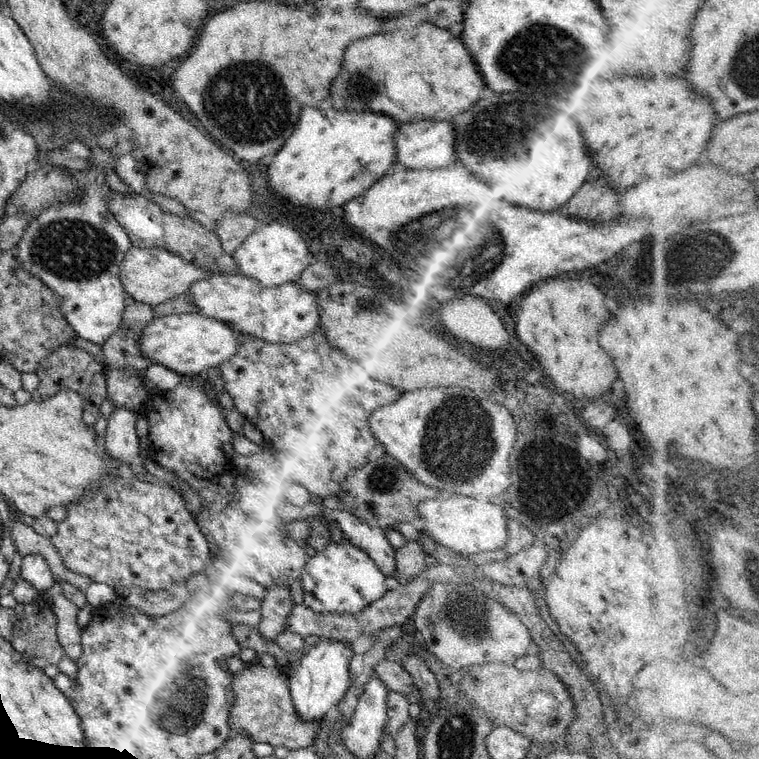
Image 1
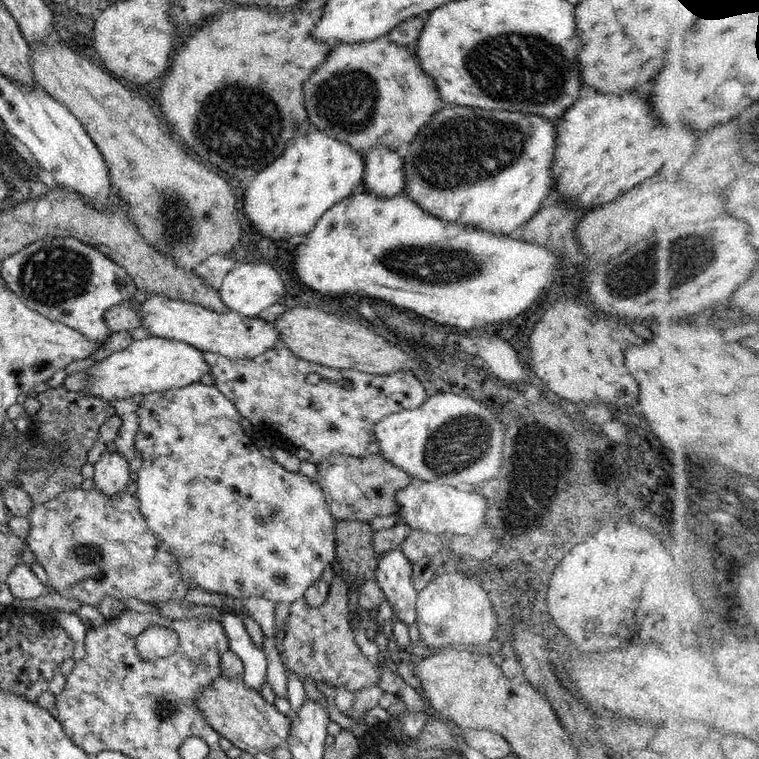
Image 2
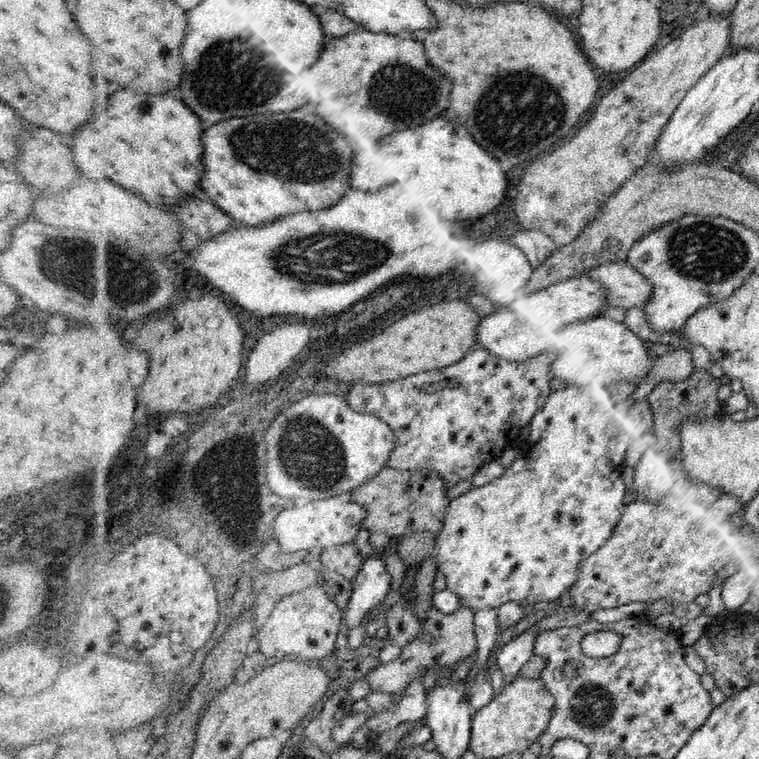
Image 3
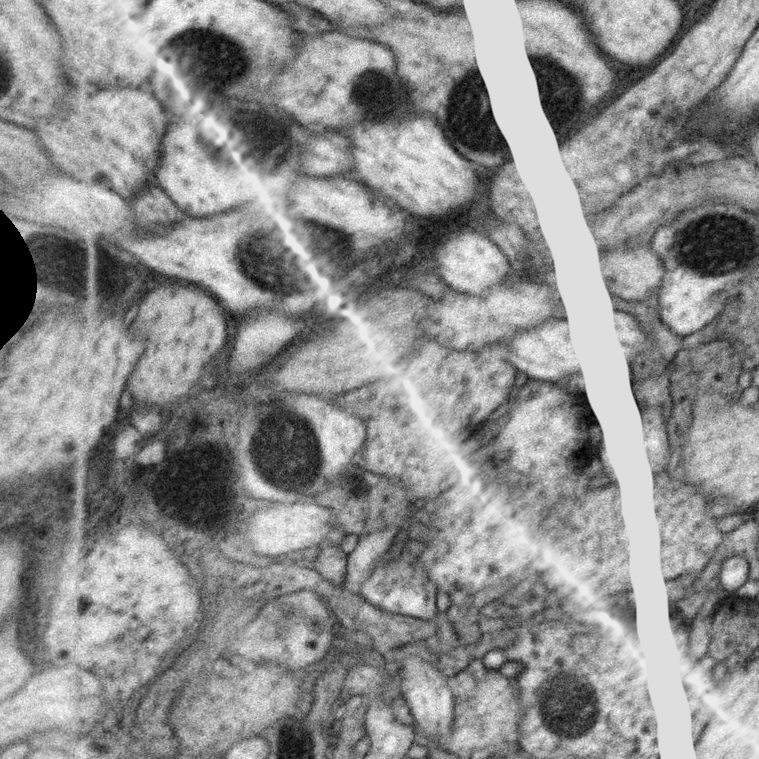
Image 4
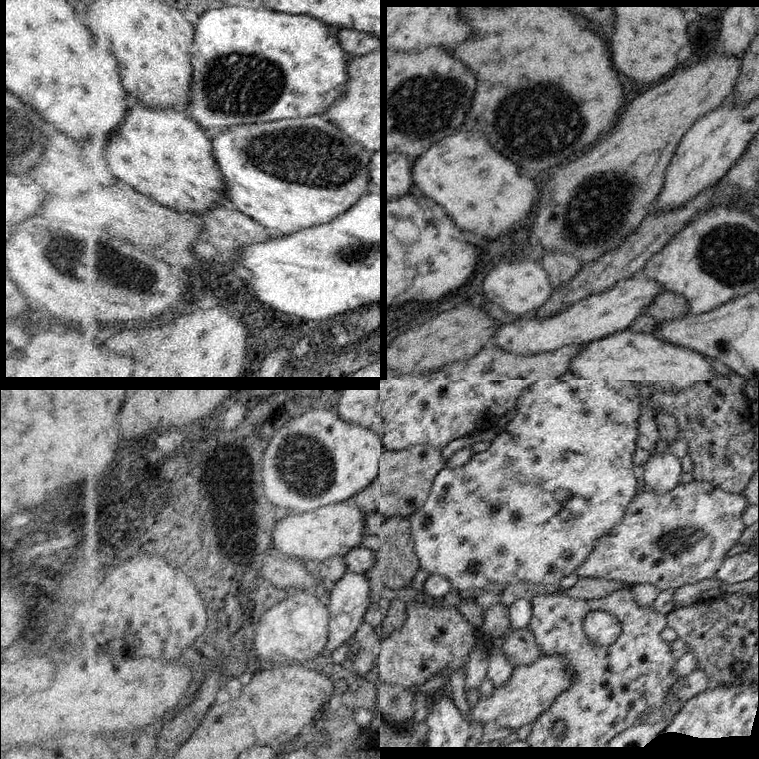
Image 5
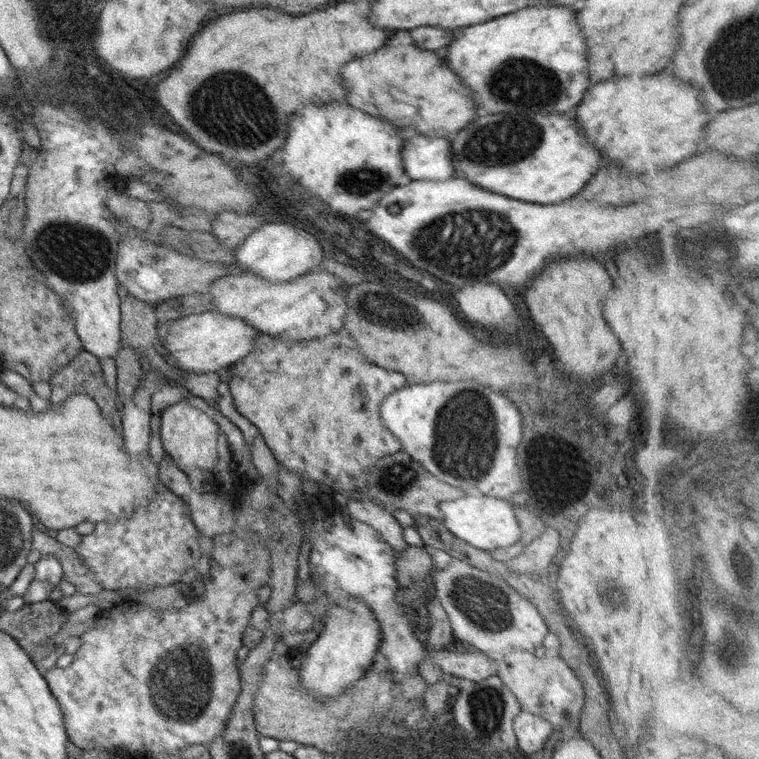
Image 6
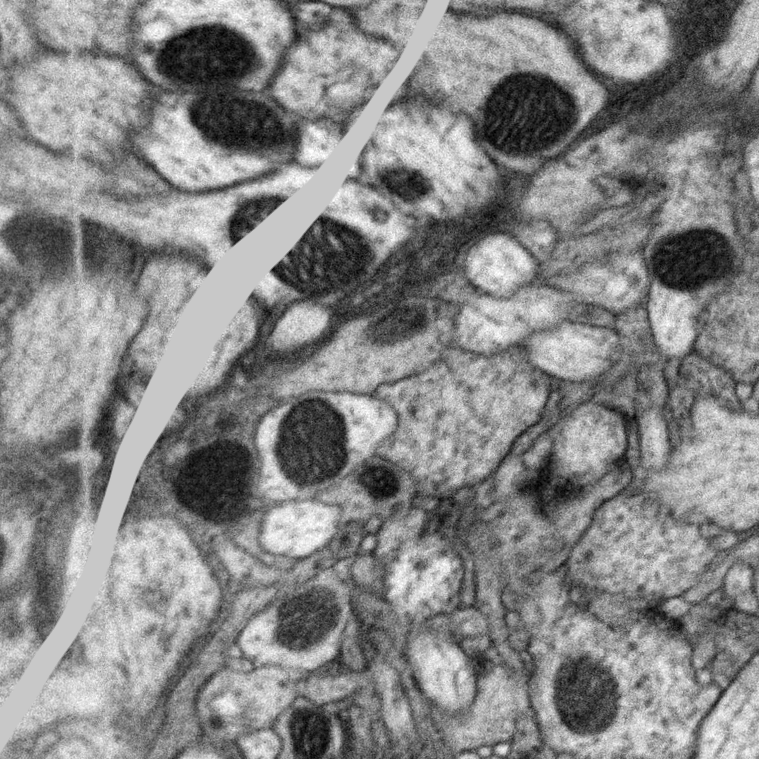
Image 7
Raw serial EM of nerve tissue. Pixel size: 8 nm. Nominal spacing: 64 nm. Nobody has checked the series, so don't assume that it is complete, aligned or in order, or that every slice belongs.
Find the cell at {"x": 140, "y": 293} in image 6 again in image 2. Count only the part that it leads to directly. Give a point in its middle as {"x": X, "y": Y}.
{"x": 123, "y": 316}

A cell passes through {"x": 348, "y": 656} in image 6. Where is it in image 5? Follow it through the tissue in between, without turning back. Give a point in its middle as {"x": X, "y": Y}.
{"x": 447, "y": 739}

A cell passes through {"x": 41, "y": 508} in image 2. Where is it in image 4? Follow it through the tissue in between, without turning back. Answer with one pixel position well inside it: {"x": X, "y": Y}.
{"x": 611, "y": 541}

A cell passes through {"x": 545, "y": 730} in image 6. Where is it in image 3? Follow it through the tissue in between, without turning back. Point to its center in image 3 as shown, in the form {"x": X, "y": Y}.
{"x": 262, "y": 754}

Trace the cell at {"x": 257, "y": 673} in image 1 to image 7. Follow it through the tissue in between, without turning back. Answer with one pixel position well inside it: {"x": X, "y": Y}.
{"x": 503, "y": 699}

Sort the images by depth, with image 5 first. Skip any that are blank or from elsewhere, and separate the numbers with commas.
5, 2, 3, 4, 1, 7, 6

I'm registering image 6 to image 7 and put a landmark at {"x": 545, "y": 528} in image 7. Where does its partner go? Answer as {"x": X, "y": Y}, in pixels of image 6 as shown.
{"x": 231, "y": 523}

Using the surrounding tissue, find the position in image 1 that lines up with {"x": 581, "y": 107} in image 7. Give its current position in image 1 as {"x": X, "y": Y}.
{"x": 198, "y": 91}

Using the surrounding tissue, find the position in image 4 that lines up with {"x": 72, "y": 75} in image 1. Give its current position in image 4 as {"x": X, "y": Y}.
{"x": 707, "y": 69}

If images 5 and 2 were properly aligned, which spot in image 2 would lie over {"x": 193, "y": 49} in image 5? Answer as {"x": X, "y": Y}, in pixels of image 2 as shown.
{"x": 568, "y": 35}

